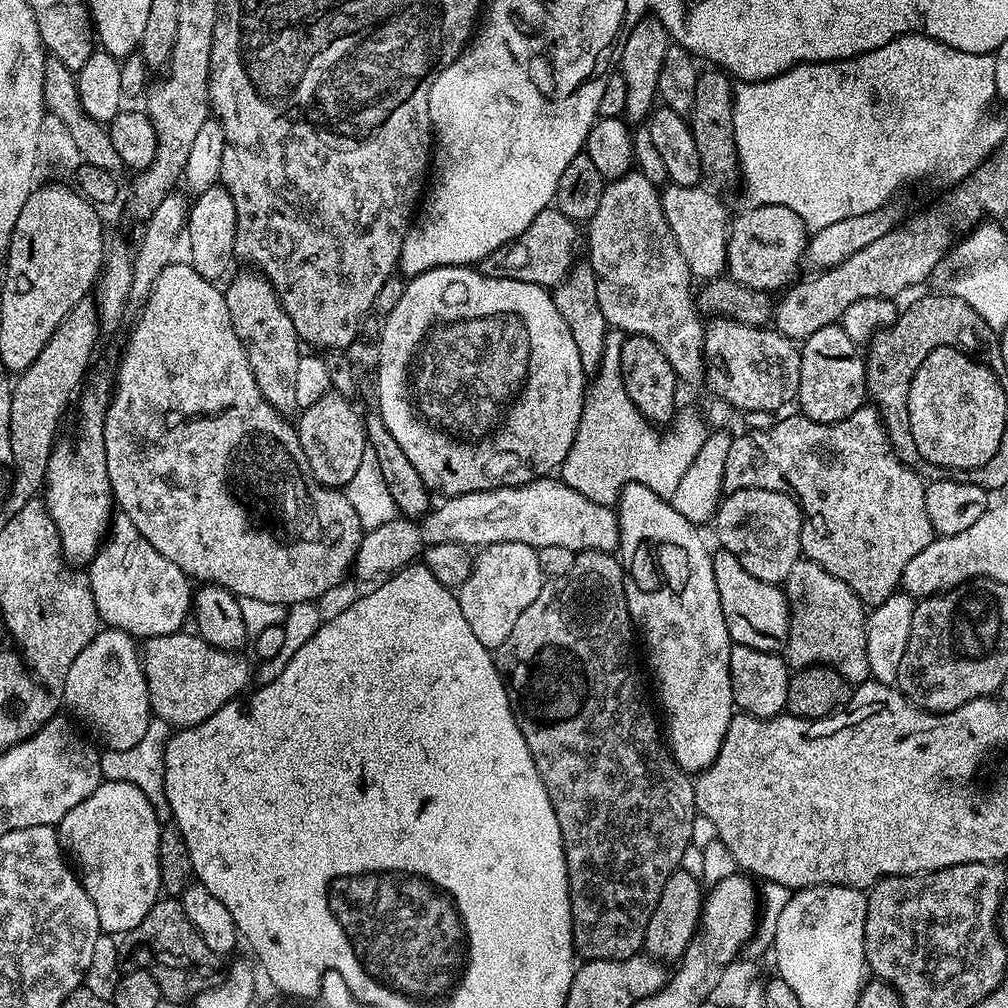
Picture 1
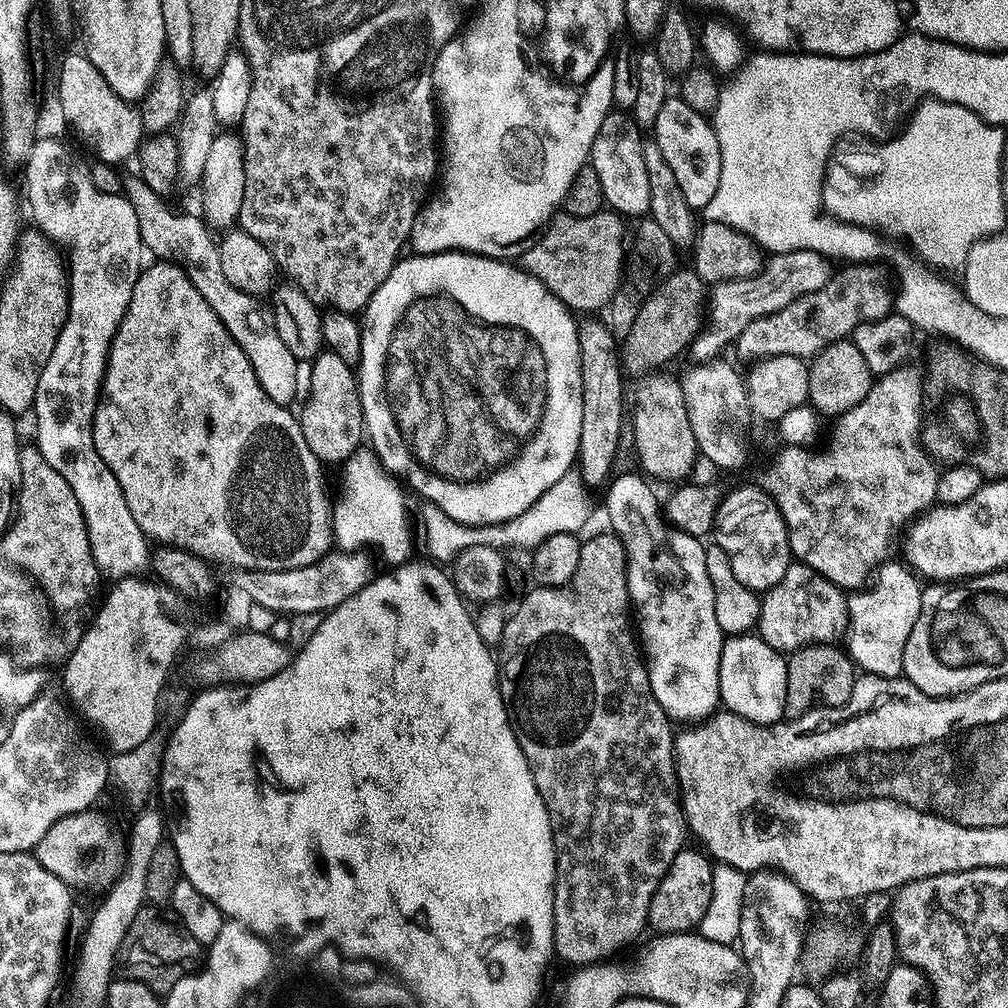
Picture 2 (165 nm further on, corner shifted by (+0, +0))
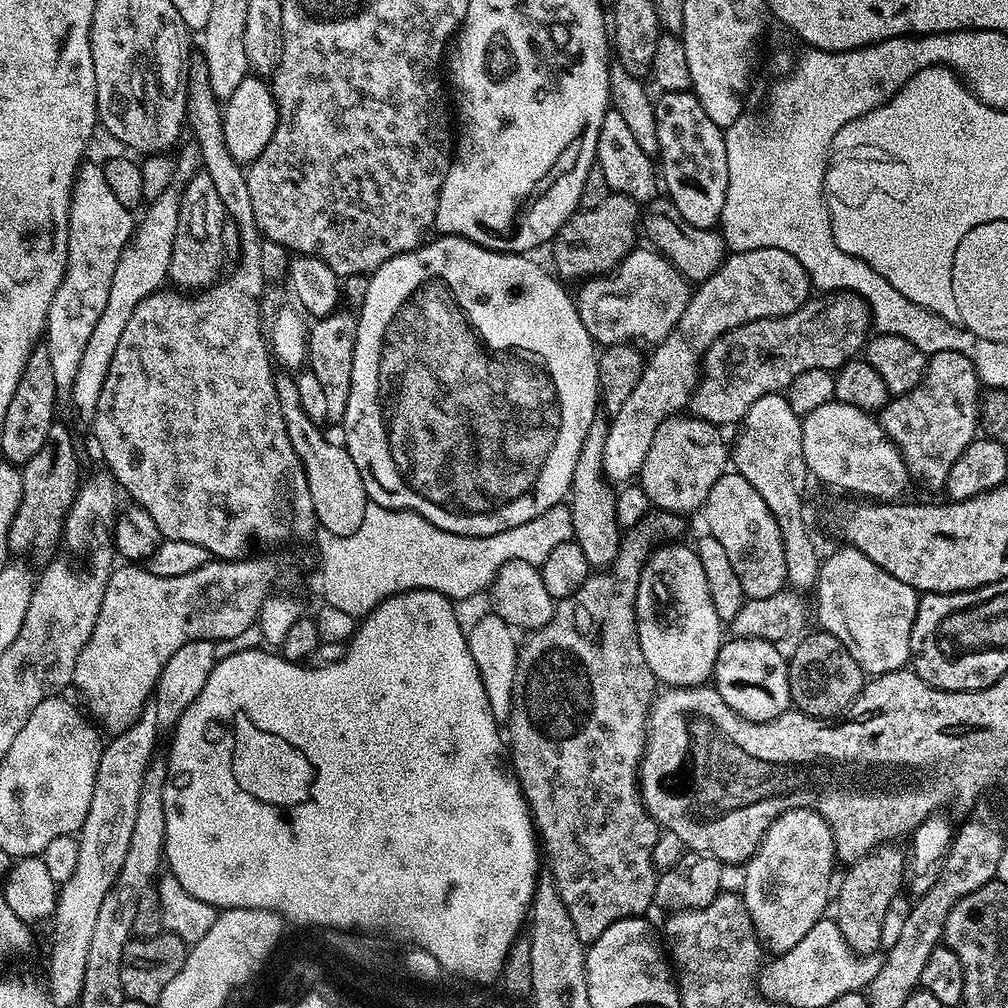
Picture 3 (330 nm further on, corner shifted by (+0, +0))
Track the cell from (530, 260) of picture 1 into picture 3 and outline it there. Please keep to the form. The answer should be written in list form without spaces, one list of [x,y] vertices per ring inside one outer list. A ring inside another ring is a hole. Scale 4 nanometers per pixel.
[[[611,193],[597,208],[578,210],[563,224],[562,230],[558,230],[556,239],[551,241],[552,260],[557,268],[555,271],[563,279],[577,280],[611,273],[633,251],[639,226],[639,203],[620,193]]]

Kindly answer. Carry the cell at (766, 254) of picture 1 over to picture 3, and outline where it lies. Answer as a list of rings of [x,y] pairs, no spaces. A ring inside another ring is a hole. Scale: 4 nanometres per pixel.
[[[653,199],[642,212],[642,232],[643,235],[644,232],[648,235],[647,243],[661,256],[666,257],[685,281],[709,280],[726,259],[726,241],[723,235],[712,228],[696,228],[686,223],[682,214],[678,214],[671,199],[660,199]]]

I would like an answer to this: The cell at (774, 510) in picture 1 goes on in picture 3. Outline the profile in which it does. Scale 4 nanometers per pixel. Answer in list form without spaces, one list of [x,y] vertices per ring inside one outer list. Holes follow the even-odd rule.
[[[735,470],[725,471],[710,489],[702,515],[708,523],[707,535],[718,538],[718,542],[722,542],[726,549],[747,599],[770,598],[785,591],[788,584],[786,554],[779,524],[770,506],[746,478]]]

